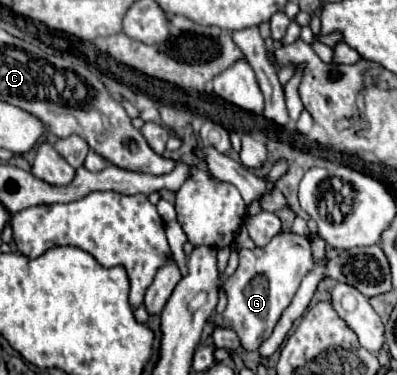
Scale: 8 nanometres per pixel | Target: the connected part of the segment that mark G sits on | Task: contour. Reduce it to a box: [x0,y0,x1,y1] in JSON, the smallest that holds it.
[211,231,315,351]

